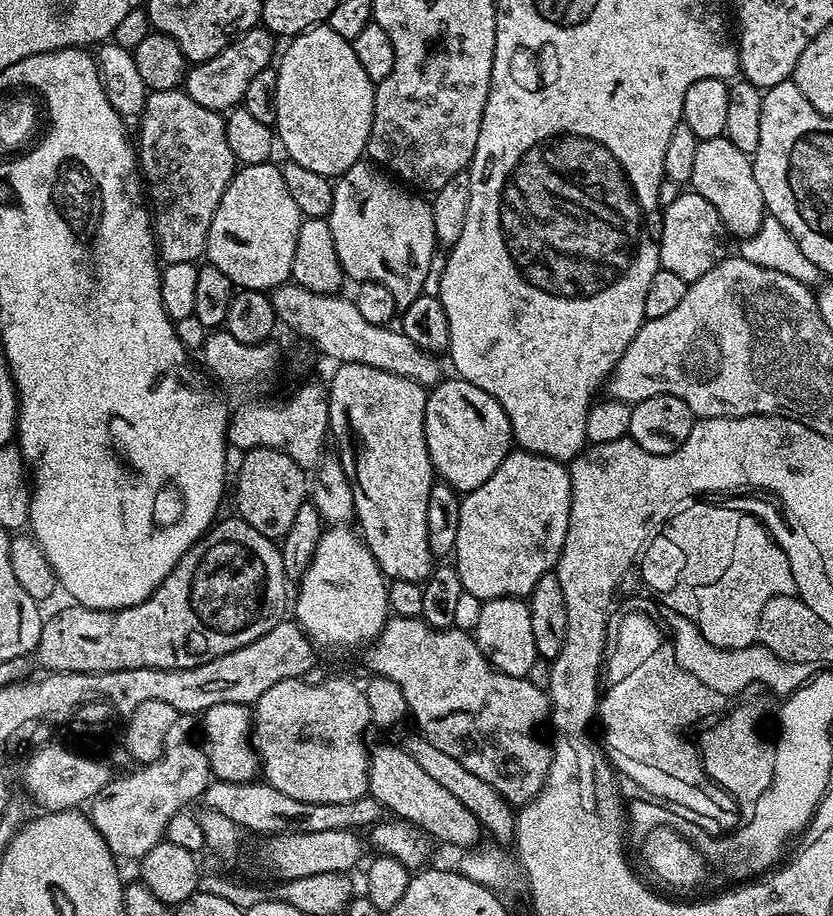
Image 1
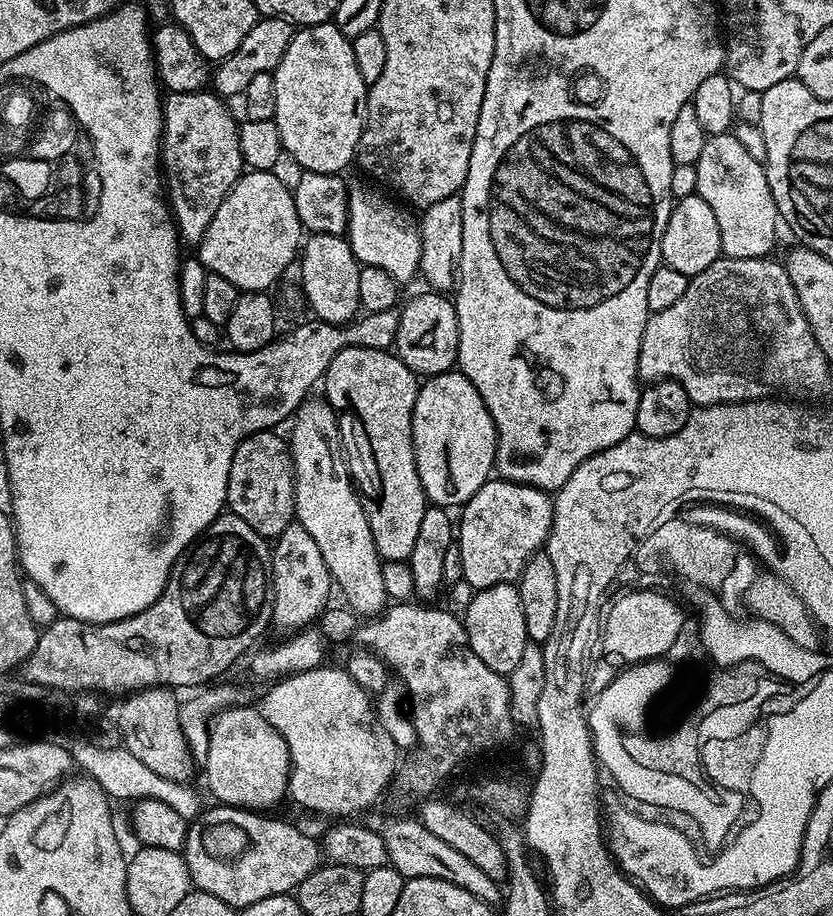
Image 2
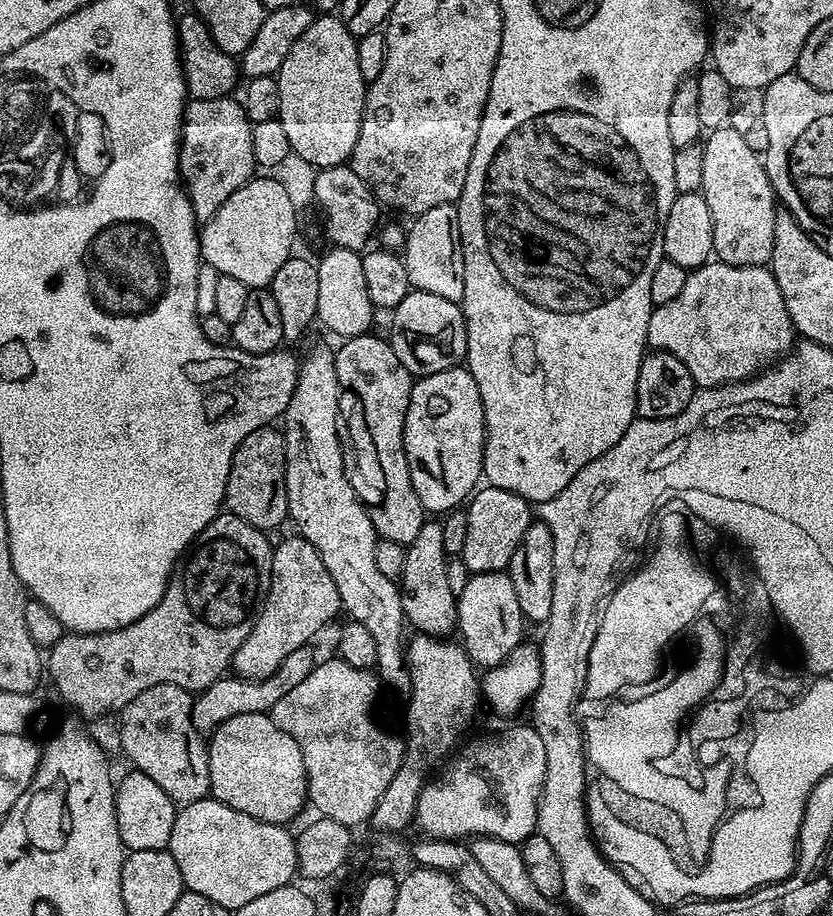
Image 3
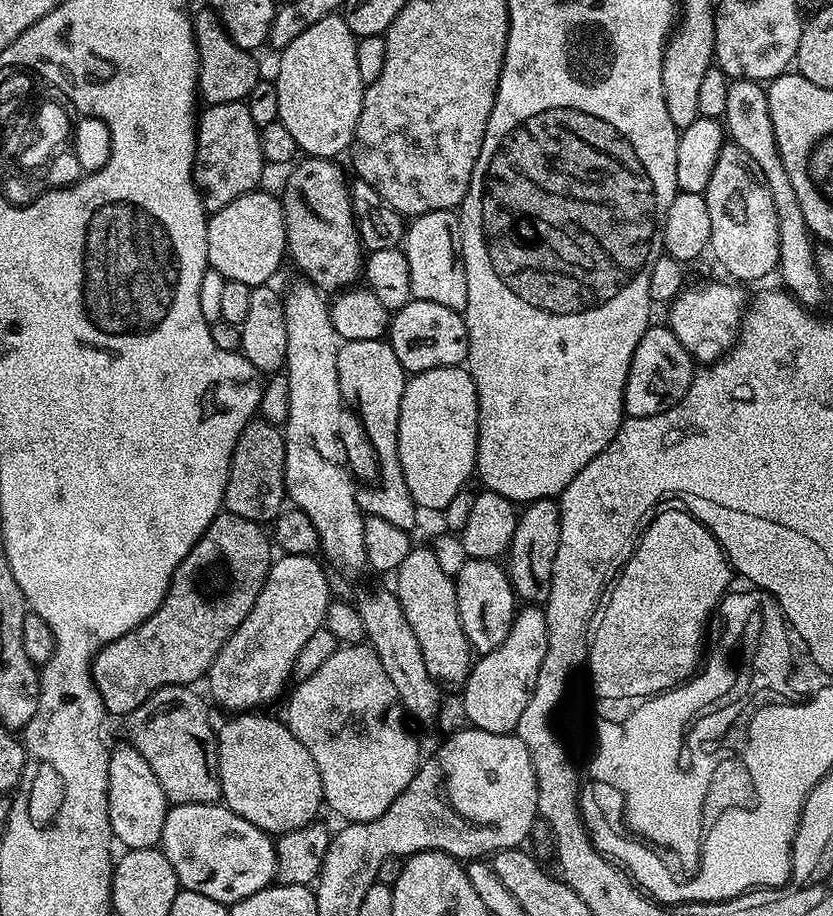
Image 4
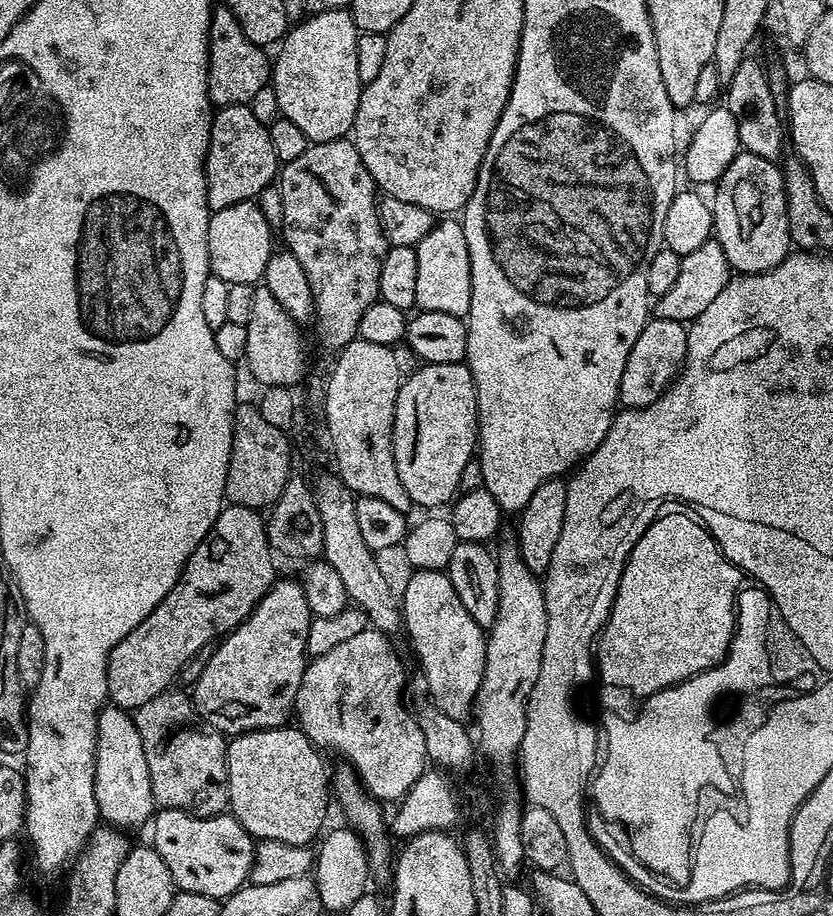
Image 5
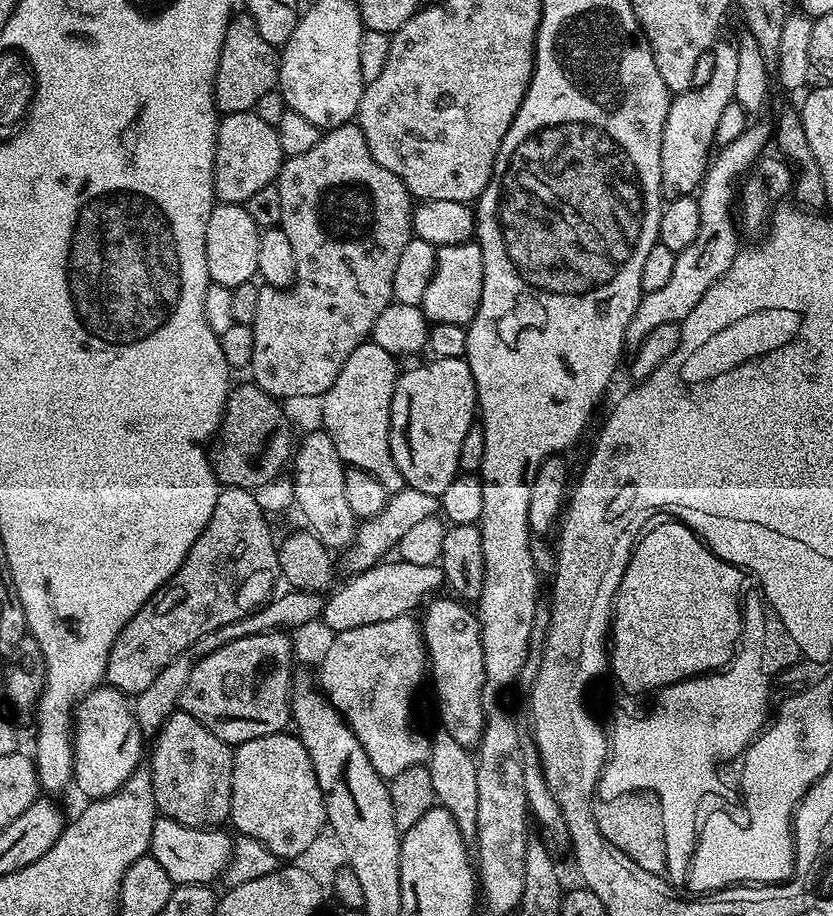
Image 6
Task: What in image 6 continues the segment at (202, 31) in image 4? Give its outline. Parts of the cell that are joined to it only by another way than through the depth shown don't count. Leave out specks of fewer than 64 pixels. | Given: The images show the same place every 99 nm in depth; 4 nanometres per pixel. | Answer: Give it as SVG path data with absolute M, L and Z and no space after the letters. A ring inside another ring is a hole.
M247 14L233 15L226 26L226 34L218 58L214 90L217 113L253 111L258 98L262 98L262 94L273 91L279 79L280 58L277 49L270 42L266 42L262 34L258 34L258 26L254 26L254 18L250 18Z

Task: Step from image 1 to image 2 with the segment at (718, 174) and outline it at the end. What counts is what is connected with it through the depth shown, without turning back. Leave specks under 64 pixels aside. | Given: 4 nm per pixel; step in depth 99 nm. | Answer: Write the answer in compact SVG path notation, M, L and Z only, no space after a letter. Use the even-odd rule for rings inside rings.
M731 131L721 136L709 136L696 167L695 195L700 196L714 210L718 234L722 238L721 253L727 258L767 257L776 244L778 213L770 182L764 173L759 155L756 156Z

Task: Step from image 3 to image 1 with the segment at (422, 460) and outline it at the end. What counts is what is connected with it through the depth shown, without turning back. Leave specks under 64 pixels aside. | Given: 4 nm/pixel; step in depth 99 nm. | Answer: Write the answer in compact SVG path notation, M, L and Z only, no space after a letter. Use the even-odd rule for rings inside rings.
M459 378L441 379L428 392L426 402L426 446L433 473L443 483L467 494L482 486L513 451L512 427L506 410L486 390L478 390Z

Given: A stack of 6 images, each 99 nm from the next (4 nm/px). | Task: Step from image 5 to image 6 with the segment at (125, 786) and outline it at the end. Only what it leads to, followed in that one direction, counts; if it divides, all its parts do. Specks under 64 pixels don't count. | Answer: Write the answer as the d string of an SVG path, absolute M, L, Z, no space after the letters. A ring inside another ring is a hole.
M111 686L95 688L81 704L77 704L72 717L72 774L74 788L89 801L101 800L114 794L128 781L135 768L141 767L140 739L129 697Z

